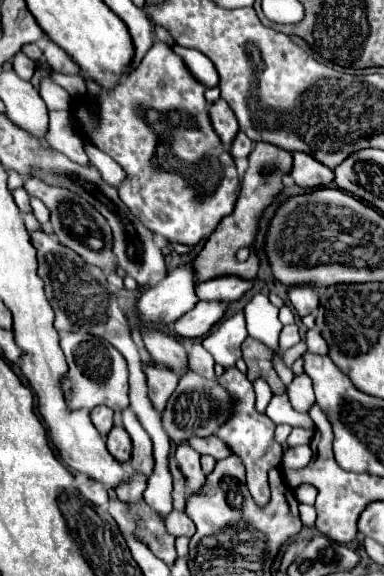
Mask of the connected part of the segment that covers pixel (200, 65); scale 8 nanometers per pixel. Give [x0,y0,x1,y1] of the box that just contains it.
[172,46,220,88]

